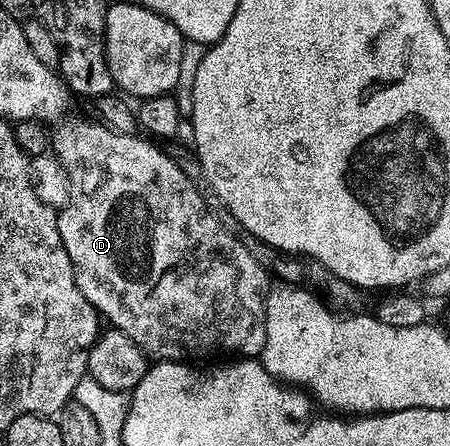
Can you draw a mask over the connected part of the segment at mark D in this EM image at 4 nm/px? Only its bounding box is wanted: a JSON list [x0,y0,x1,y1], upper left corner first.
[50,116,270,362]

